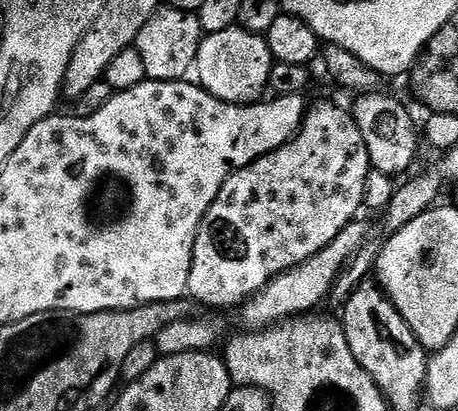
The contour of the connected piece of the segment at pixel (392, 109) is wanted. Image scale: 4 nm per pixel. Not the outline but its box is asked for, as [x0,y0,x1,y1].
[350,92,421,176]

